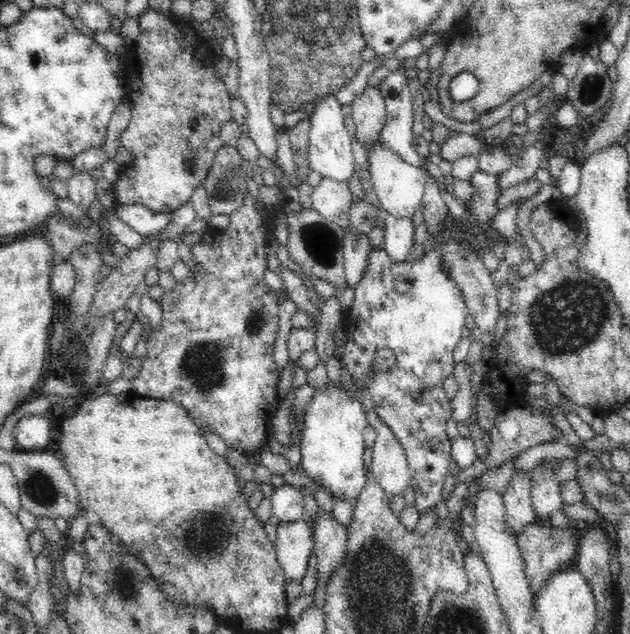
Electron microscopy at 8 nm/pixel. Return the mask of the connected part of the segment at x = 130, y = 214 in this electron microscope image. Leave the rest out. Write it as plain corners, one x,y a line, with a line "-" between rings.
116,203
114,206
118,218
124,221
140,236
152,236
167,229
169,222
172,222
171,213
156,213
144,205
122,205

